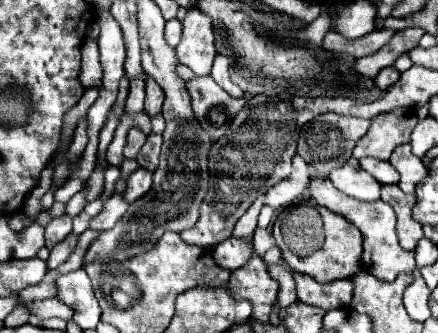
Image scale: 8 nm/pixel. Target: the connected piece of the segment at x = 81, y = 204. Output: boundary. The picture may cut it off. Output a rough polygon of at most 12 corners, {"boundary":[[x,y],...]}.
{"boundary":[[87,186],[67,202],[65,212],[77,216],[87,204]]}

